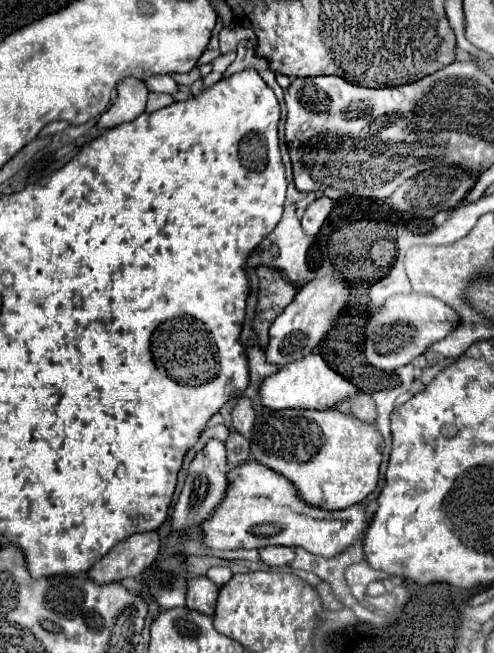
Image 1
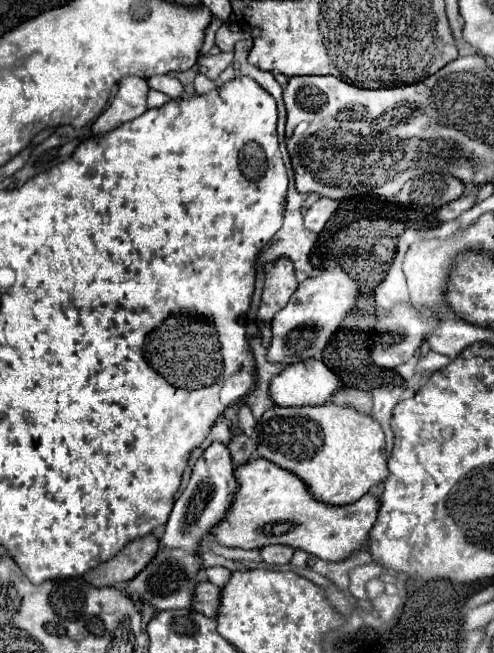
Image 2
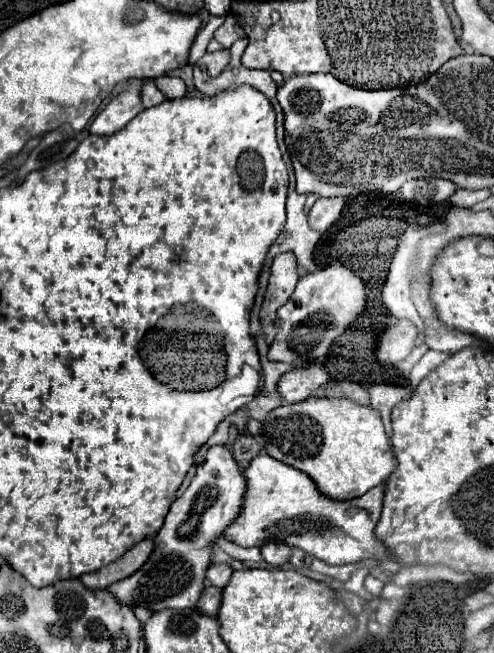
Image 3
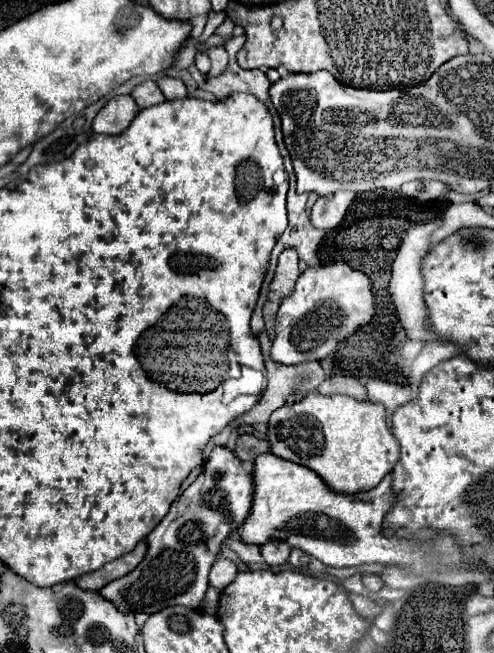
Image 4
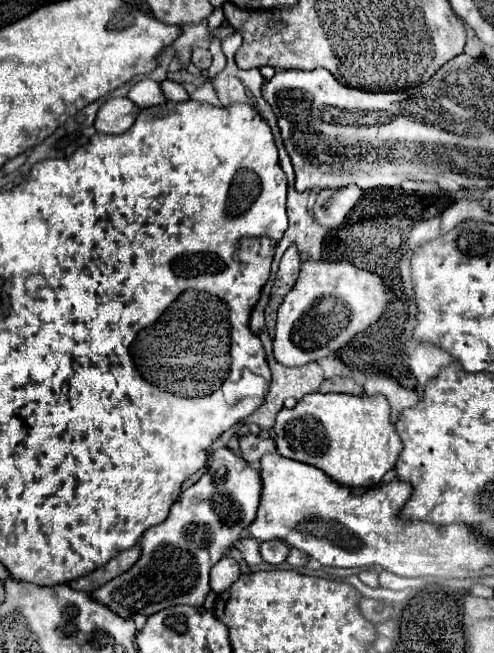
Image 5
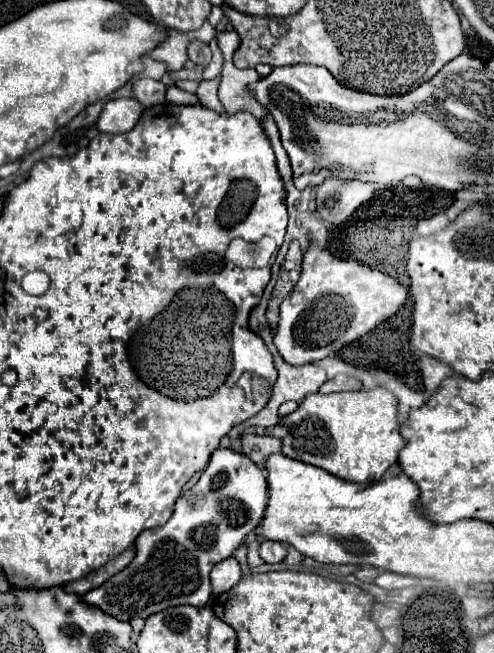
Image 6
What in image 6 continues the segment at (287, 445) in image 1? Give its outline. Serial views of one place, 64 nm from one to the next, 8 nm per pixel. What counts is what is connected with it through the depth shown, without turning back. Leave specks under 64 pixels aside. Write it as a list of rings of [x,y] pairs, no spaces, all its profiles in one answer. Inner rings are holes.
[[[384,388],[308,394],[298,408],[284,418],[288,434],[282,436],[282,454],[318,466],[346,482],[376,482],[398,460],[398,452],[404,448],[396,410],[398,402],[394,394]]]

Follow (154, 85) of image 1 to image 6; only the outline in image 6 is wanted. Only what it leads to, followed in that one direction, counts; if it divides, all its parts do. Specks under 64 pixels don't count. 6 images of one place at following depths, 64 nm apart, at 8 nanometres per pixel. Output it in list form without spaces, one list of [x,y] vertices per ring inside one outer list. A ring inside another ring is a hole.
[[[168,86],[166,102],[170,102],[170,104],[196,104],[198,98],[196,98],[196,94],[180,90],[178,86]]]

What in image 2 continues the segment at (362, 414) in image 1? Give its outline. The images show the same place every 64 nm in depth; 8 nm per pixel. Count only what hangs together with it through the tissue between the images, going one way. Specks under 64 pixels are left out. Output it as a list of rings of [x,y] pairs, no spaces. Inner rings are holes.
[[[344,388],[344,392],[336,392],[332,402],[338,404],[338,406],[352,406],[354,410],[358,410],[362,414],[372,414],[370,392],[364,392],[364,390],[358,390],[358,388]]]

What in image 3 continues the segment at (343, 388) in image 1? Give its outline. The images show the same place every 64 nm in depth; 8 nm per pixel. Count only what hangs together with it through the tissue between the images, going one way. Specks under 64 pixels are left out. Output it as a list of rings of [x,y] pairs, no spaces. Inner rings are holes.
[[[310,364],[308,368],[294,368],[278,380],[278,394],[284,404],[298,404],[310,396],[324,396],[330,382],[330,374],[322,364]]]

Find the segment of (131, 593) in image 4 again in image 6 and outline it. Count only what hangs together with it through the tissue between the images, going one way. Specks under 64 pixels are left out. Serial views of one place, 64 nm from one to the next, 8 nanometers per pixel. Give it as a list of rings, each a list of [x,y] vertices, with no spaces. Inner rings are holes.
[[[230,448],[214,450],[200,480],[176,500],[170,520],[138,536],[132,564],[100,588],[84,594],[82,600],[118,620],[130,620],[132,616],[148,618],[168,606],[180,604],[206,606],[212,594],[212,566],[230,558],[244,538],[254,532],[264,516],[266,504],[268,484],[264,472],[244,454]]]

